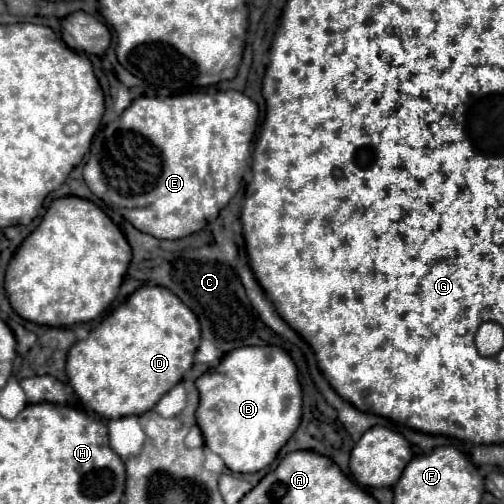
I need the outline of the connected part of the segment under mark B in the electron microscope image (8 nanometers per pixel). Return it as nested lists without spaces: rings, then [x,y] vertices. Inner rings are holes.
[[[277,345],[263,347],[239,347],[227,353],[221,363],[195,381],[201,401],[197,409],[197,425],[205,437],[209,451],[219,455],[227,469],[233,473],[257,473],[269,467],[279,449],[291,439],[301,419],[301,385],[297,379],[297,367],[289,353]]]

